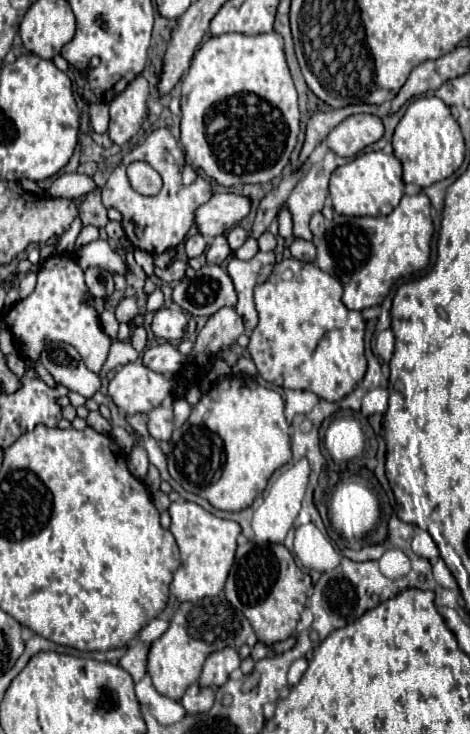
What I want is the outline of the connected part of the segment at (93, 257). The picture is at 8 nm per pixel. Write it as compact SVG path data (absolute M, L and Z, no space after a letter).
M98 239L98 241L92 241L88 245L84 245L80 251L78 251L78 263L82 269L88 269L88 267L102 267L110 273L118 273L118 275L126 275L128 273L128 265L124 261L122 255L118 255L106 241Z

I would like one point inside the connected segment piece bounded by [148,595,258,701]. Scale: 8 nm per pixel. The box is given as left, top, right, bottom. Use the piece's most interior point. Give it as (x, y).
(175, 660)

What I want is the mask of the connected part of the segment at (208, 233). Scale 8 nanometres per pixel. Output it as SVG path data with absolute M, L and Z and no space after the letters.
M218 193L212 199L198 207L196 211L196 225L206 239L226 233L228 229L236 227L244 217L250 213L250 199L236 193Z

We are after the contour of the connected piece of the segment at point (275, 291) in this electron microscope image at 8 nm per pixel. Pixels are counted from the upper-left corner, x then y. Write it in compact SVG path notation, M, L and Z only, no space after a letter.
M298 259L276 263L270 279L254 291L260 323L248 345L258 373L268 383L312 391L326 401L340 401L354 391L366 373L366 322L360 311L349 310L341 299L340 281L316 265Z

